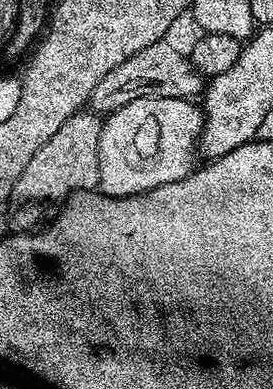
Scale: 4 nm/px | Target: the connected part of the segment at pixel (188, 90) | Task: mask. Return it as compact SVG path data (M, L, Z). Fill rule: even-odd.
M170 39L152 43L152 47L144 47L136 51L130 59L124 59L120 67L112 67L100 83L92 91L88 102L91 110L99 114L115 113L124 103L132 103L132 99L145 97L185 97L194 99L203 92L204 76L185 52L181 53Z

